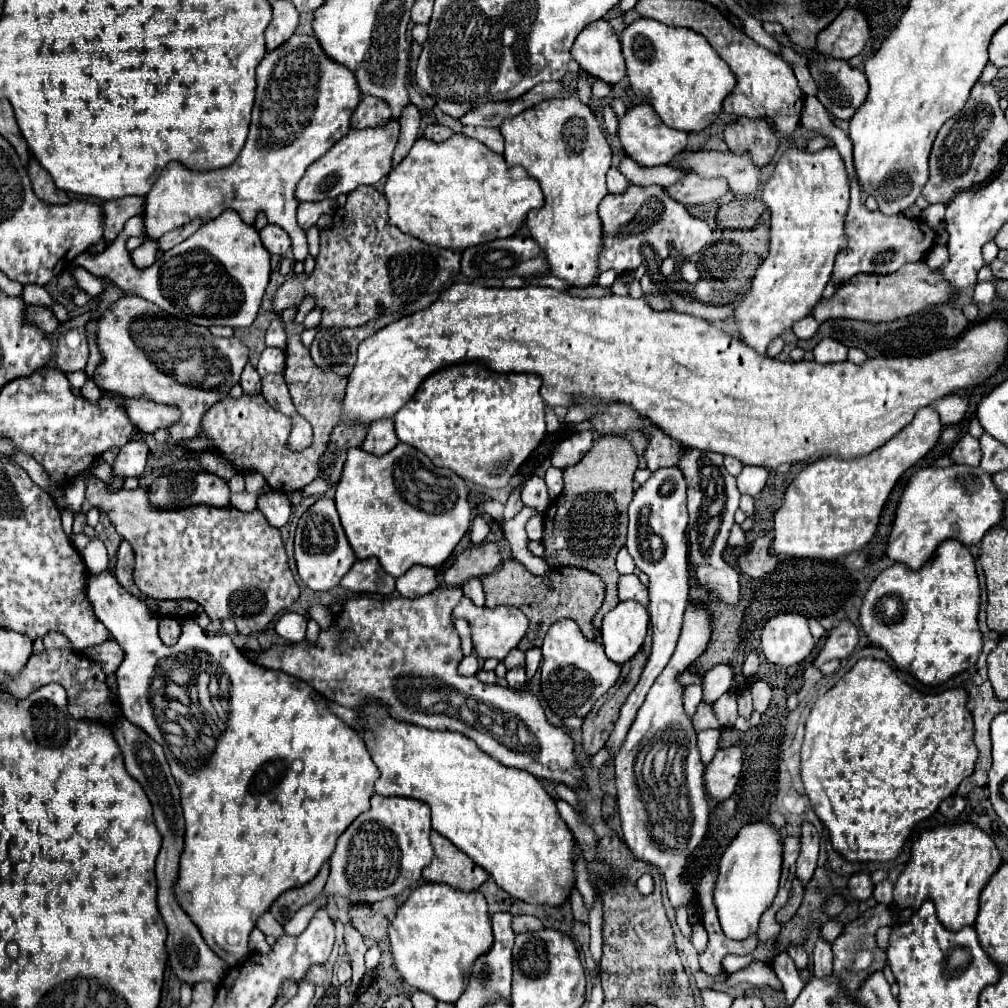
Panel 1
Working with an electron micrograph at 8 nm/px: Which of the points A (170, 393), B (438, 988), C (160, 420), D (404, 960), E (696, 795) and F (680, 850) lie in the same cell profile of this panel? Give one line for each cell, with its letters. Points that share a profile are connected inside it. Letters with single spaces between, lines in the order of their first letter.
A
B D
C
E F

